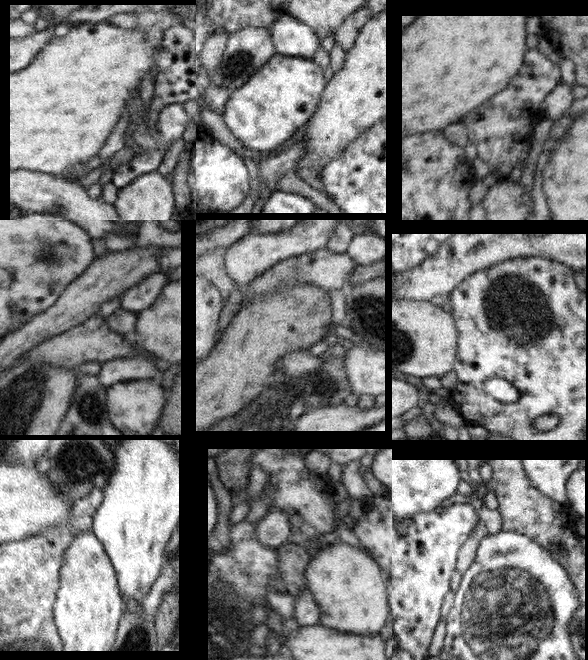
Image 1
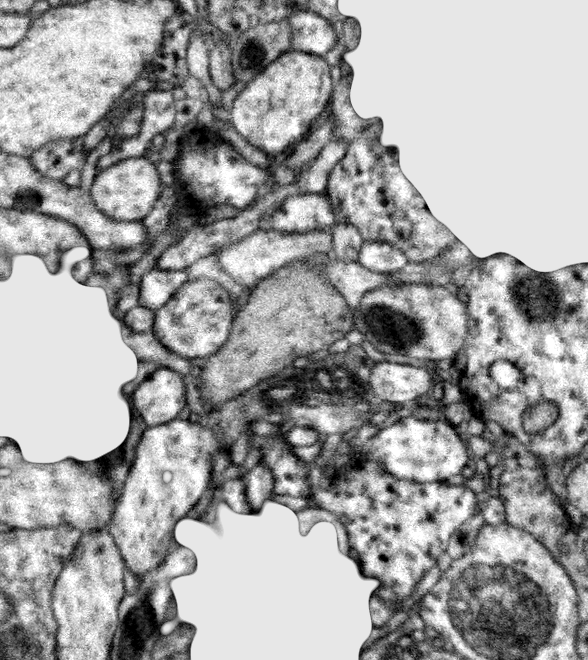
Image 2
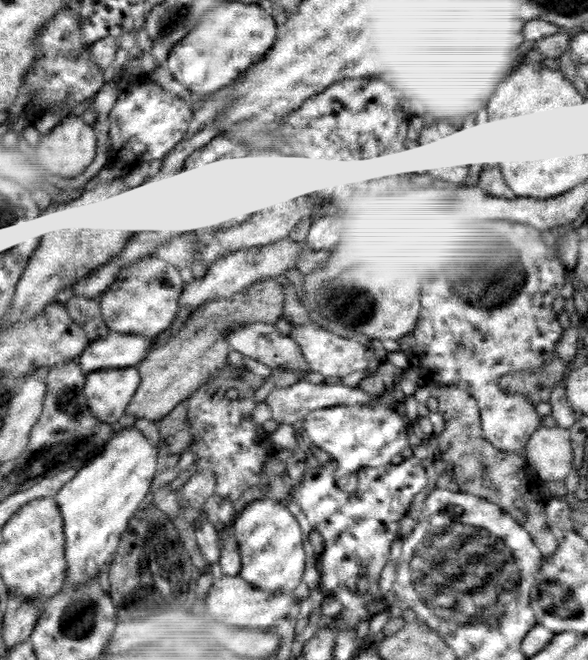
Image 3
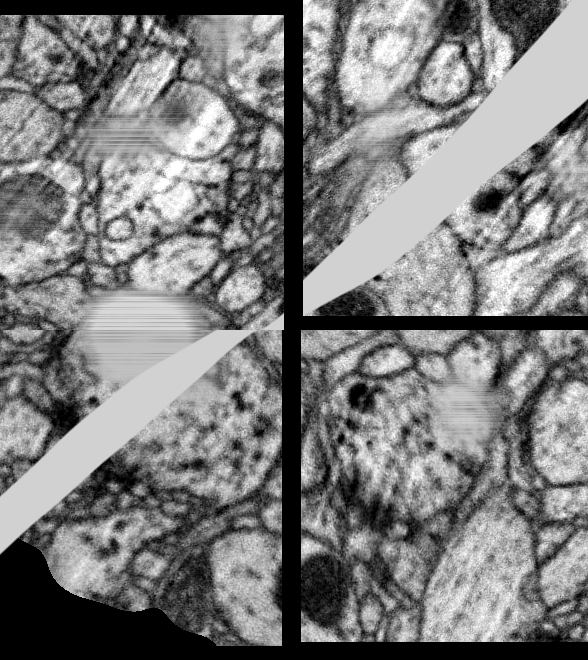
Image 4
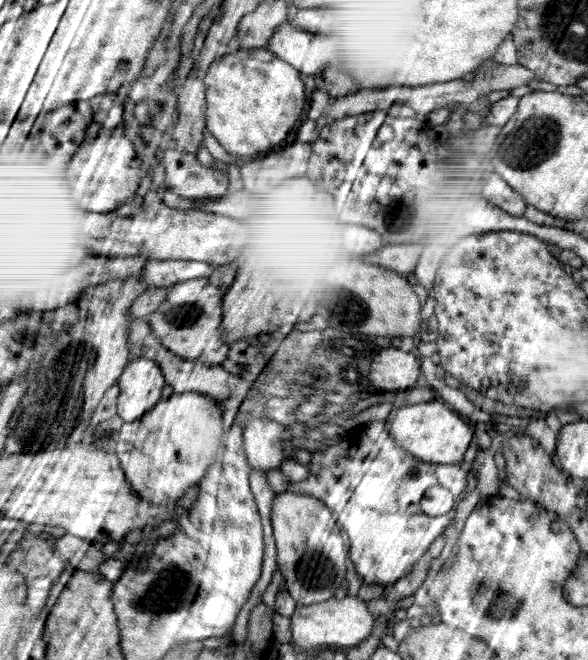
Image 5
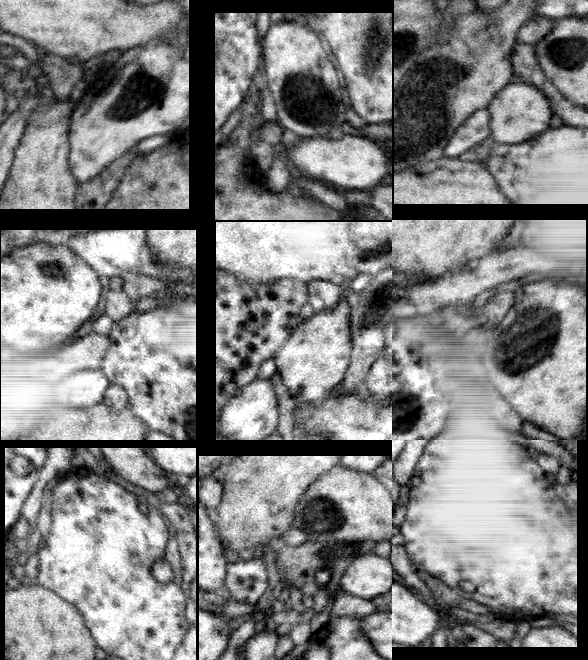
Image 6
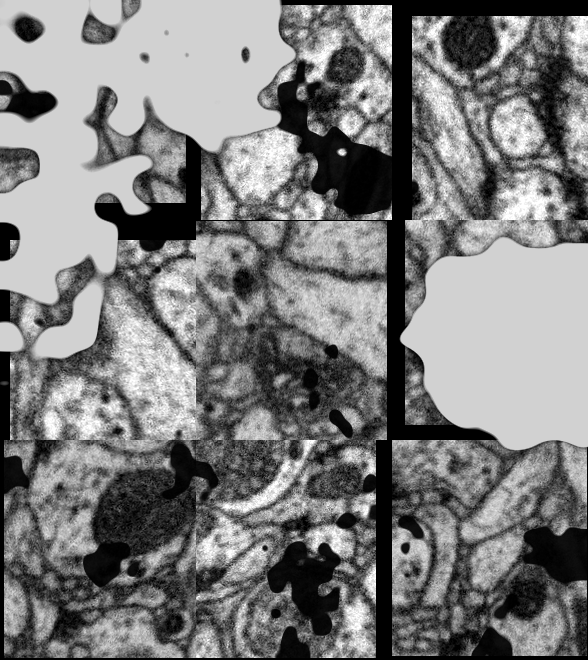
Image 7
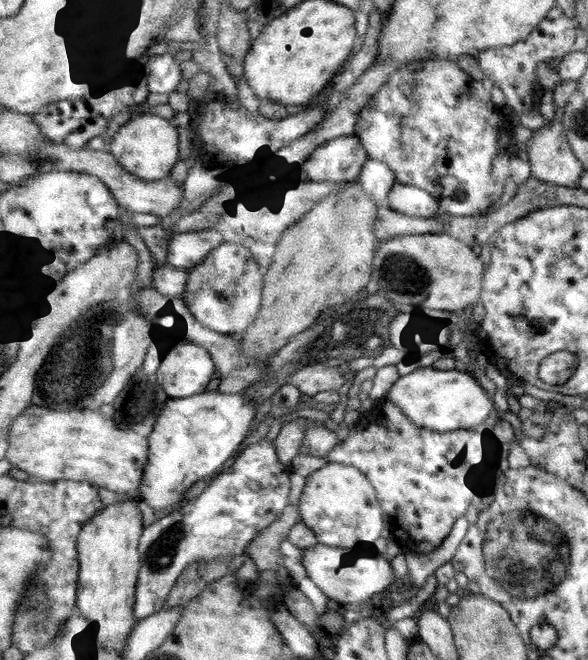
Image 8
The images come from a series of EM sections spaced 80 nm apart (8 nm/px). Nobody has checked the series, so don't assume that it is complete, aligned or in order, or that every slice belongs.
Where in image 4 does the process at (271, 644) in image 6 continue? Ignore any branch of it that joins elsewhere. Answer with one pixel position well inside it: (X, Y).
(273, 153)

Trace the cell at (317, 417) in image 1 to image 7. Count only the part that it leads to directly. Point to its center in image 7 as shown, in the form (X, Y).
(441, 521)

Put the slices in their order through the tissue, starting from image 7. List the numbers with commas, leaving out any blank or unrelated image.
7, 3, 1, 2, 8, 4, 5, 6

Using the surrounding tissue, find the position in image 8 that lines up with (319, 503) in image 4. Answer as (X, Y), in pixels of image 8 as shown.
(550, 167)

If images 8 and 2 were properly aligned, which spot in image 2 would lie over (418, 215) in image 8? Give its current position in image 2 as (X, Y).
(391, 268)

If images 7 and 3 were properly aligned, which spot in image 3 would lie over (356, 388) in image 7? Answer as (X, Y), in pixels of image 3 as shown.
(156, 496)

